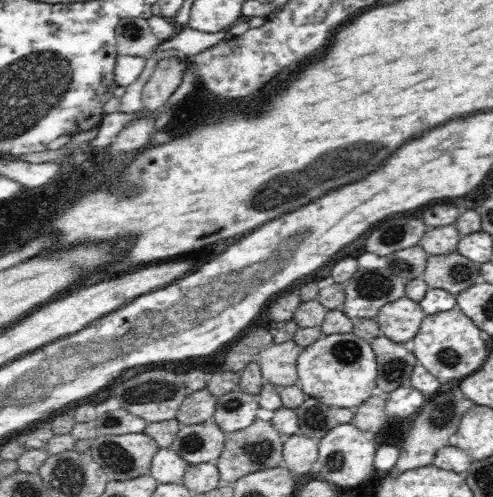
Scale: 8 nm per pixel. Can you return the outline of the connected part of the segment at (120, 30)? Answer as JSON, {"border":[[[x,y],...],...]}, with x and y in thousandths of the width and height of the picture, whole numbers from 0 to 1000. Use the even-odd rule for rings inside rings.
{"border":[[[247,36],[233,54],[233,93],[241,111],[300,115],[325,87],[292,36]]]}

